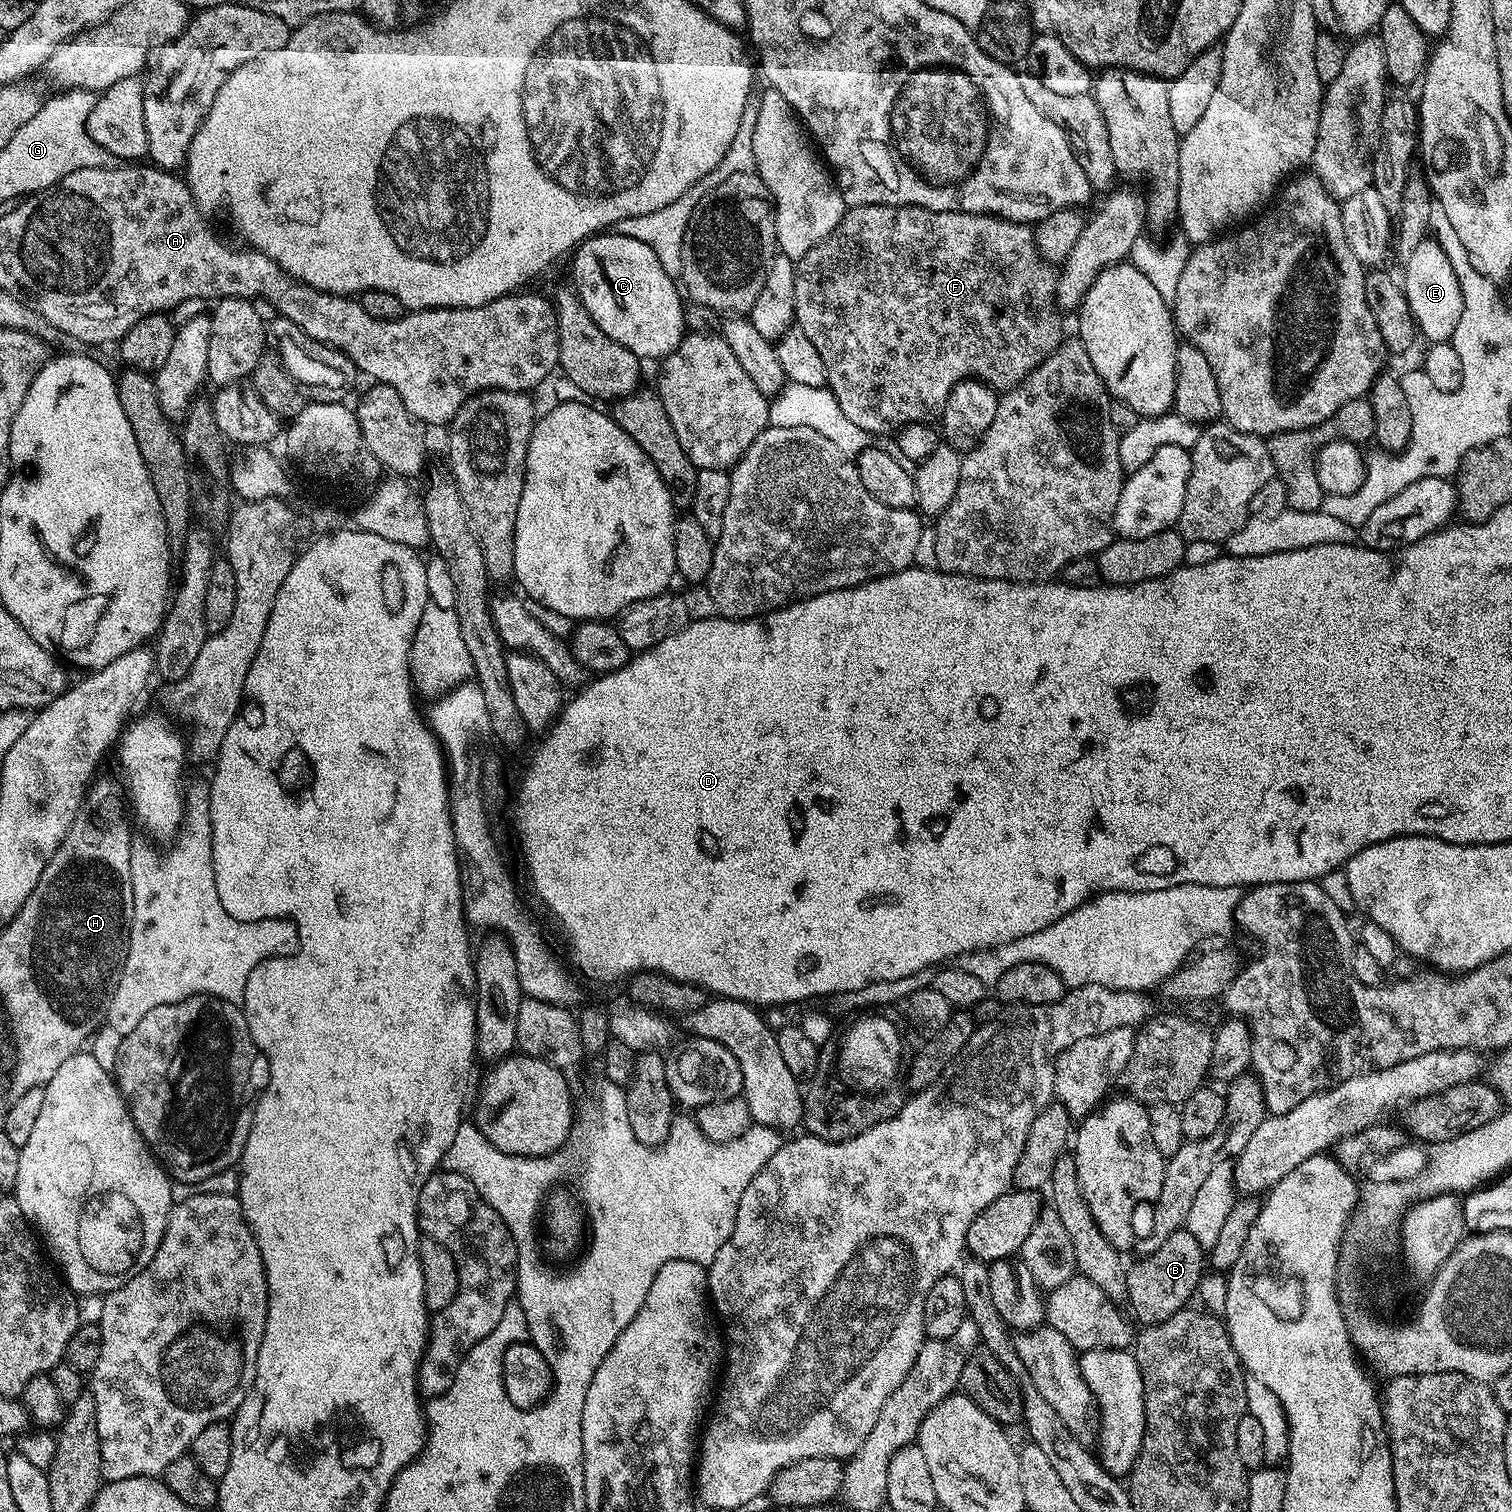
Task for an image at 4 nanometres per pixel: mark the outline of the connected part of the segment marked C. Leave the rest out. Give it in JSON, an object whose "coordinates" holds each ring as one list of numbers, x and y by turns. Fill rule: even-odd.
{"coordinates":[[597,234,579,245,570,259,574,291,606,338,614,338,614,342,645,361,659,361,679,346,686,335,683,322,686,304,683,299,680,301,682,292,677,281,662,270,658,254,646,242]]}

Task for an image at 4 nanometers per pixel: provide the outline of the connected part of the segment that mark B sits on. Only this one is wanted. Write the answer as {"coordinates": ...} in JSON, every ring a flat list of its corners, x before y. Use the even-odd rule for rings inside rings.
{"coordinates":[[1181,1230,1170,1234,1158,1250,1141,1255,1141,1260,1129,1267,1126,1286,1128,1287,1127,1303,1132,1304,1131,1315,1141,1325,1166,1322,1174,1314,1178,1314,1183,1308,1189,1307,1192,1295,1200,1284,1200,1275,1206,1268,1206,1250,1199,1244,1198,1239,1187,1230]]}

